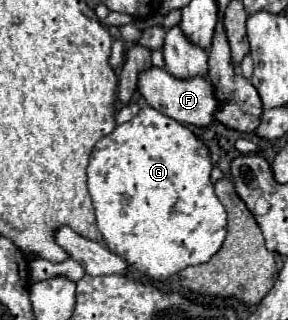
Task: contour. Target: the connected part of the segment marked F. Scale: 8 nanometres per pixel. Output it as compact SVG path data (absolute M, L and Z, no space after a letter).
M150 67L142 71L142 75L138 75L138 91L150 107L186 125L206 127L214 121L214 113L218 109L218 99L214 97L214 89L208 79L202 79L202 77L176 79L160 67Z

